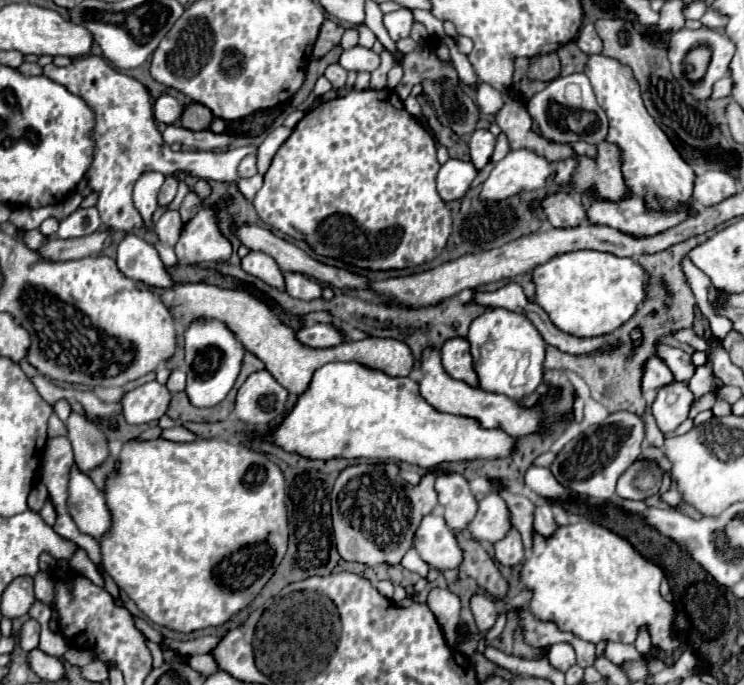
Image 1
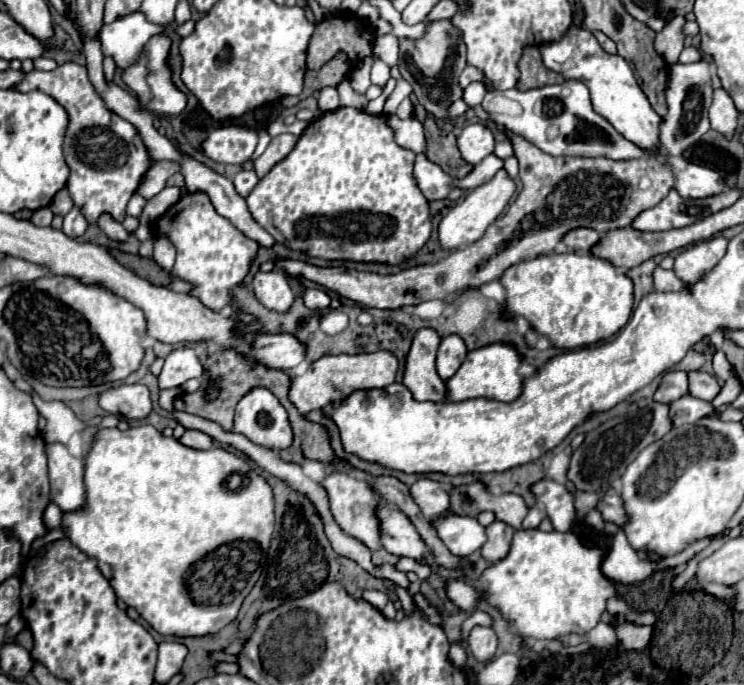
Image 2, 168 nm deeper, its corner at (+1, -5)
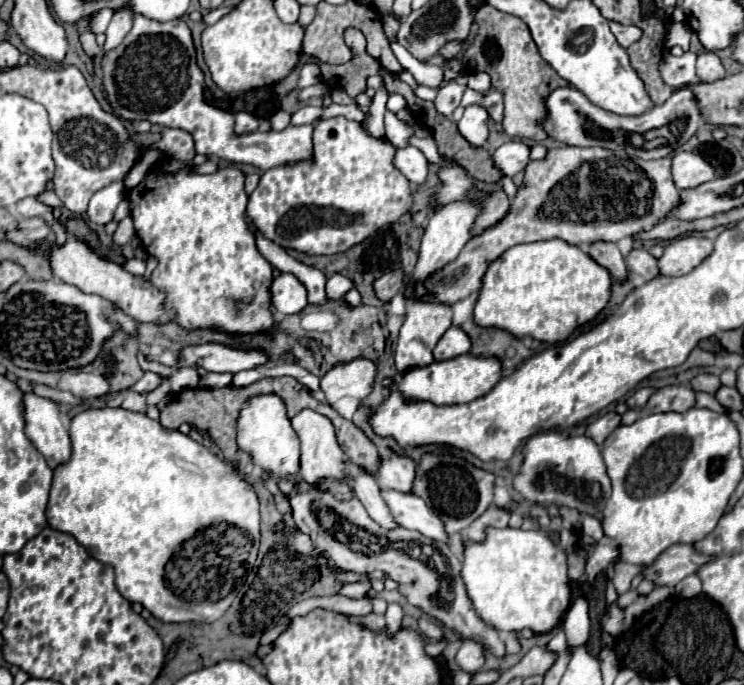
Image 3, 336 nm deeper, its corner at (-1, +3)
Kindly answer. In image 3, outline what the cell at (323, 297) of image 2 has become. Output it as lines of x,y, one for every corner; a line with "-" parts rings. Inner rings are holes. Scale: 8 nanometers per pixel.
336,273
326,281
326,297
328,299
342,299
342,295
350,289
352,289
352,281
346,279
344,275

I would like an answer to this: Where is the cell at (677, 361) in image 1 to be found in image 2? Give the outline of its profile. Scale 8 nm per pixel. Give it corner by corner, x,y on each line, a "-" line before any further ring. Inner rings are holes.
692,371
690,375
690,393
702,401
712,401
720,393
720,383
704,373
704,371

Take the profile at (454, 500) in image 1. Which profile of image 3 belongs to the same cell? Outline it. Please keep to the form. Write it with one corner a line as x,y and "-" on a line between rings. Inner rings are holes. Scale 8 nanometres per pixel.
392,449
380,451
382,467
374,475
378,485
382,489
396,489
404,493
412,493
410,487
414,487
414,461
406,455
398,455

